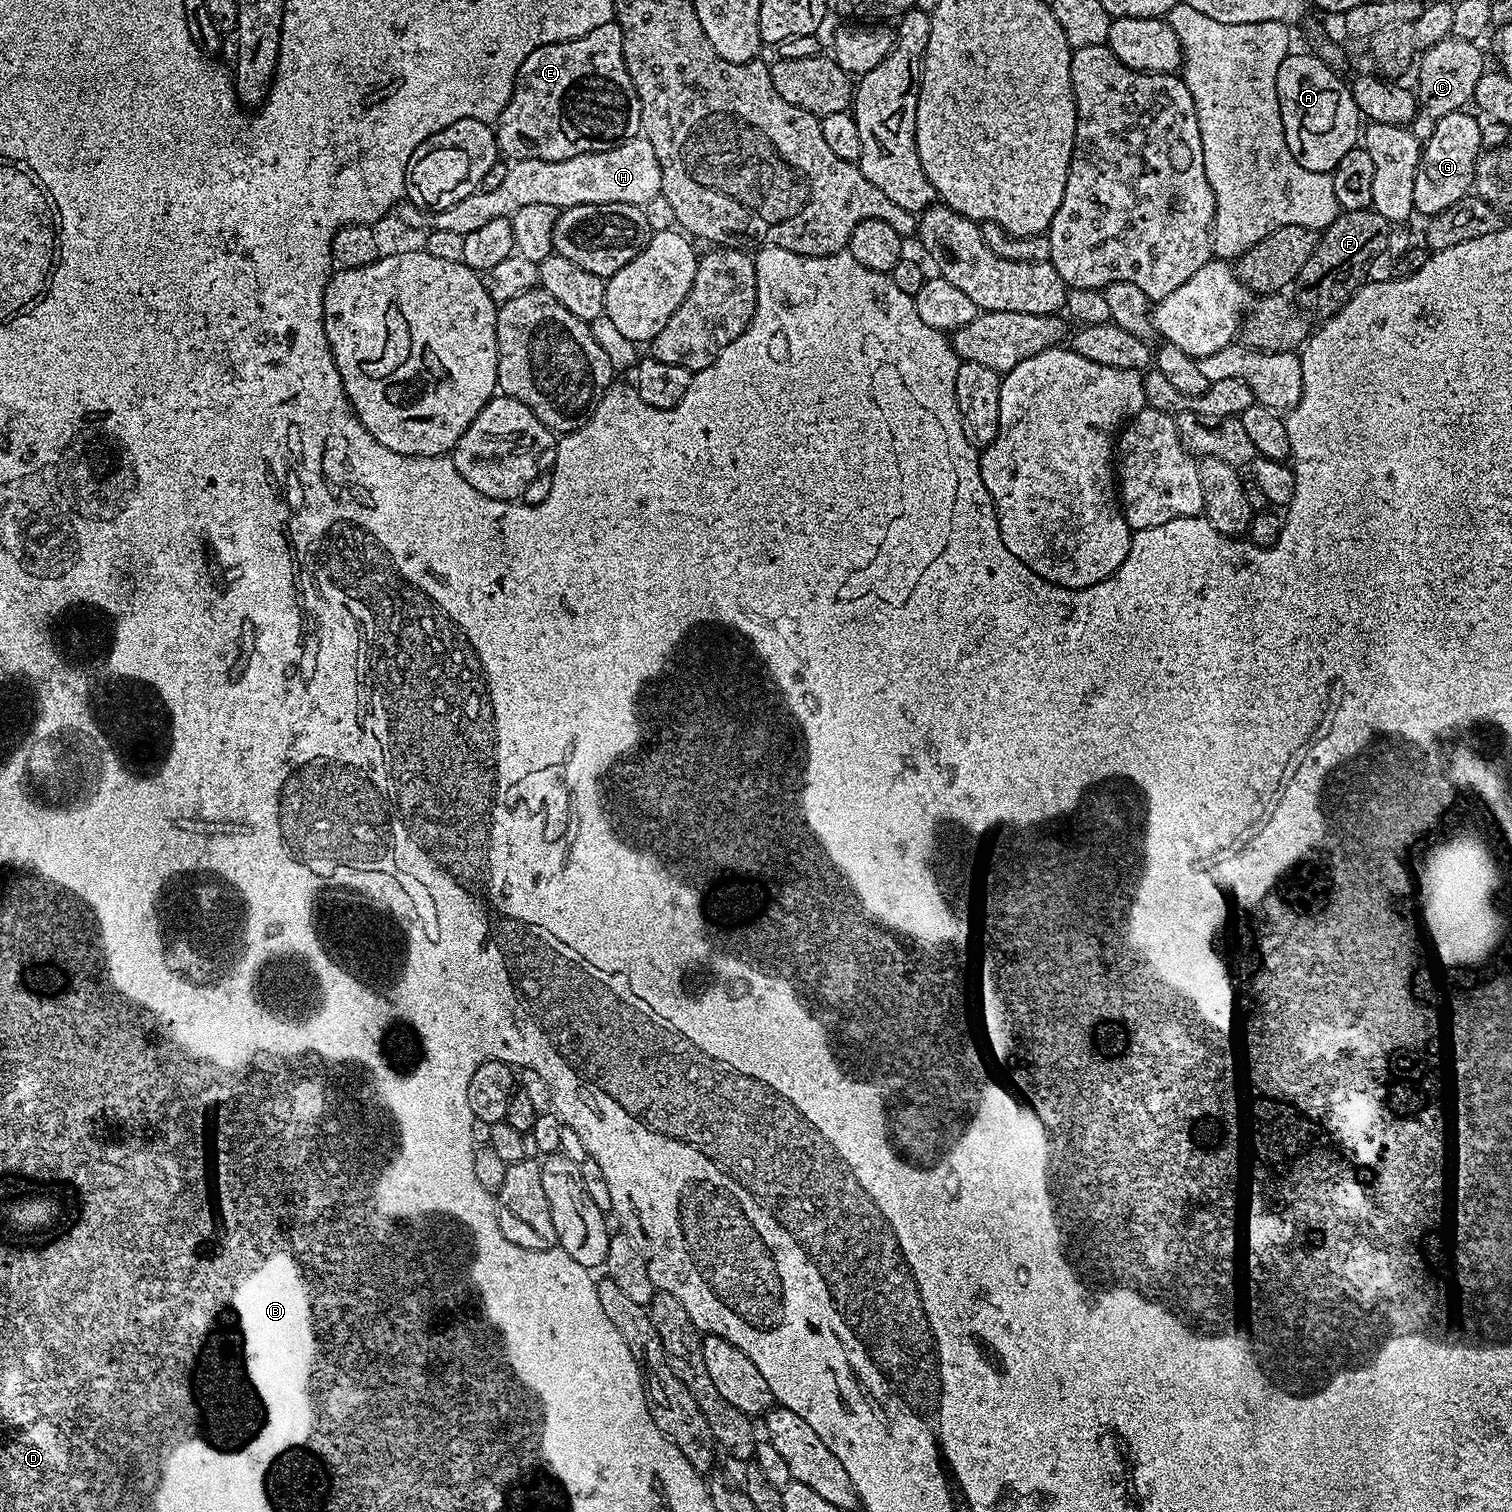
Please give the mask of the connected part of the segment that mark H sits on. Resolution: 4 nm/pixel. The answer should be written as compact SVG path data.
M637 138L627 140L624 144L619 144L617 148L611 148L605 152L591 152L590 154L578 154L578 158L566 158L562 162L546 162L545 160L518 160L509 167L506 178L495 190L478 190L474 194L470 194L466 198L462 198L462 202L454 202L454 206L439 209L435 213L436 216L430 222L432 228L438 230L454 230L454 234L470 234L474 230L479 230L481 226L486 226L486 222L494 222L494 218L502 218L503 216L511 218L515 213L524 206L539 205L554 206L557 210L573 208L574 206L582 206L583 204L639 204L641 206L648 204L656 196L661 195L660 187L662 186L662 170L658 166L658 154L654 154L654 146L650 146L647 138Z

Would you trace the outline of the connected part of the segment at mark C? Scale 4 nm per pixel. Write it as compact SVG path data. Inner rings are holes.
M1449 36L1421 53L1416 66L1417 112L1410 125L1416 140L1428 140L1442 117L1461 111L1475 97L1478 80L1486 71L1484 56L1478 47L1475 41Z

